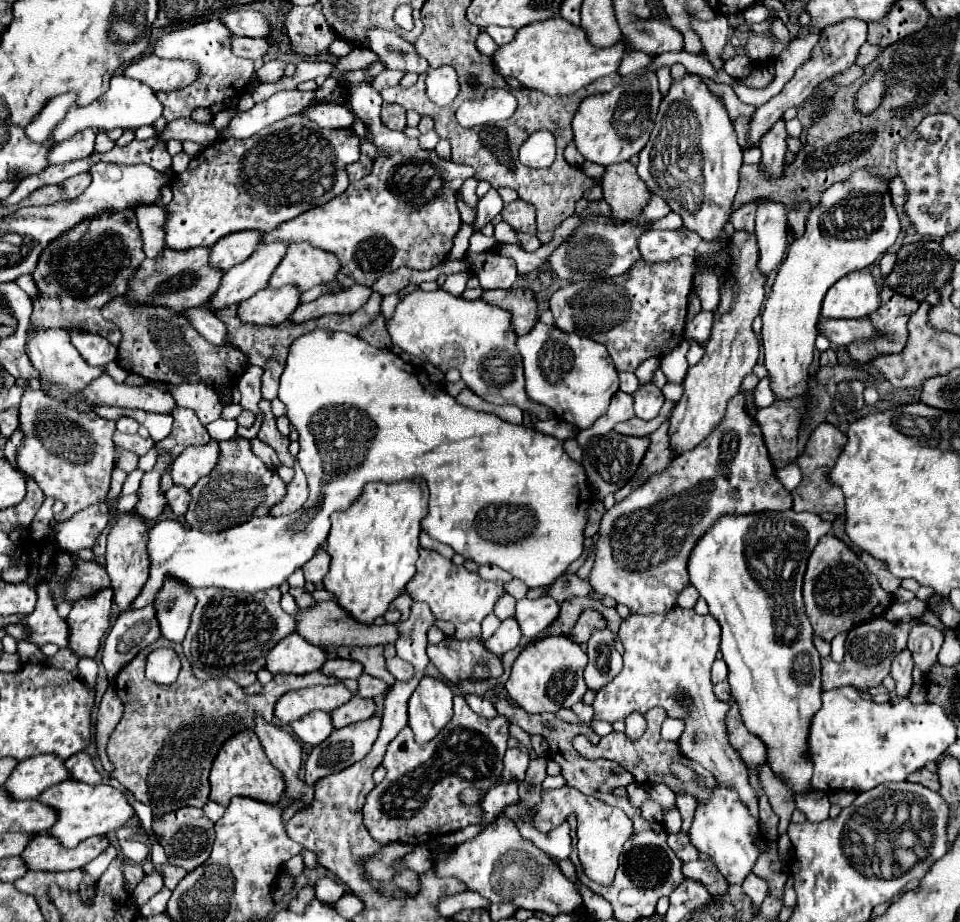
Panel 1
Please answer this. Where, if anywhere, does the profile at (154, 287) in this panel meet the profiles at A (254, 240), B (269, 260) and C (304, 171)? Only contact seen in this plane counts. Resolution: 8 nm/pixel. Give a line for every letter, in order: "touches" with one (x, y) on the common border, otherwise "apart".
A: touches (212, 264)
B: touches (217, 288)
C: touches (188, 248)

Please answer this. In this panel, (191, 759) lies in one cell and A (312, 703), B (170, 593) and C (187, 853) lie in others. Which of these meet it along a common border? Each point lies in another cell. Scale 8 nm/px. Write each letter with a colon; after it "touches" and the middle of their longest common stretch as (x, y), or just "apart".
A: touches (299, 689)
B: touches (171, 640)
C: touches (178, 807)

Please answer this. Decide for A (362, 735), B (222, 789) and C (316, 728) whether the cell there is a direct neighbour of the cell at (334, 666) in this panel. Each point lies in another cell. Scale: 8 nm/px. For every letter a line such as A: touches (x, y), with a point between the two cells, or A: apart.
A: apart
B: apart
C: apart

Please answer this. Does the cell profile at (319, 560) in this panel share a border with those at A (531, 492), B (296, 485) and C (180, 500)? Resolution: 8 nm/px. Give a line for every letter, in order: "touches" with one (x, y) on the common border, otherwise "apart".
A: touches (311, 557)
B: apart
C: apart

